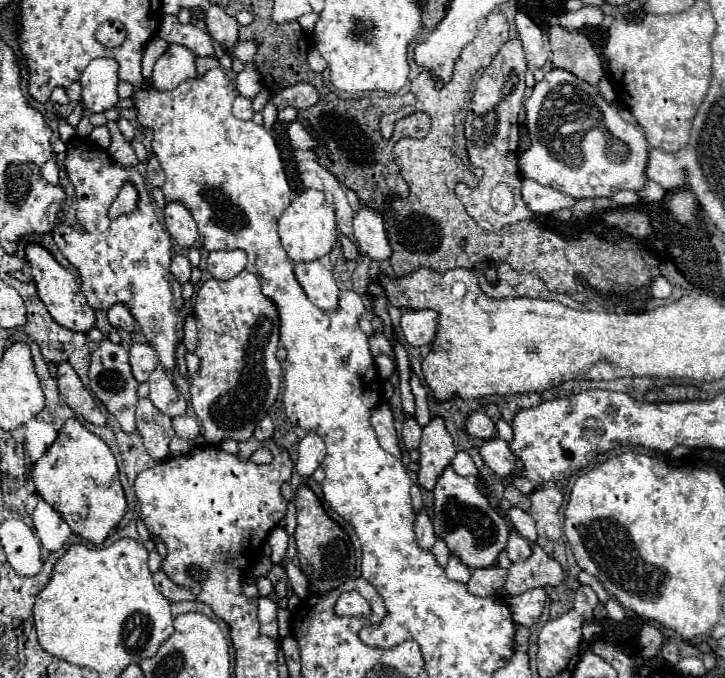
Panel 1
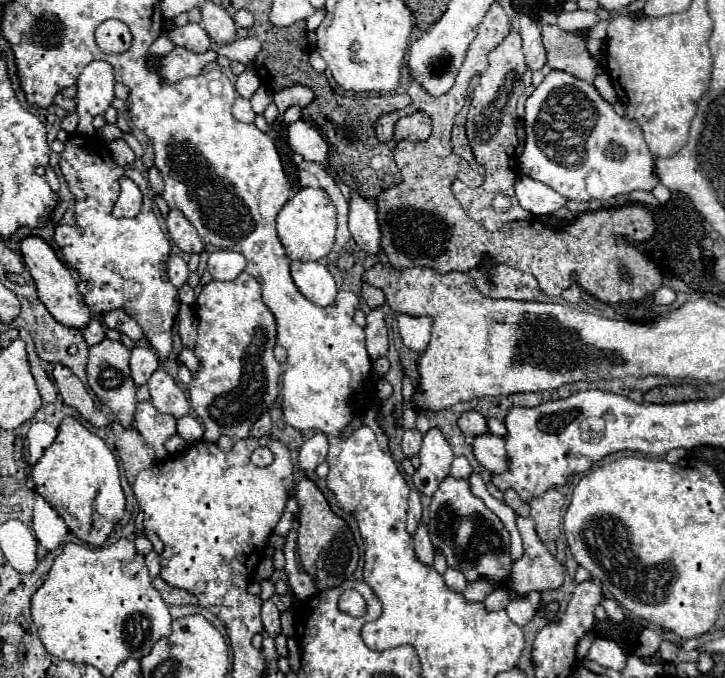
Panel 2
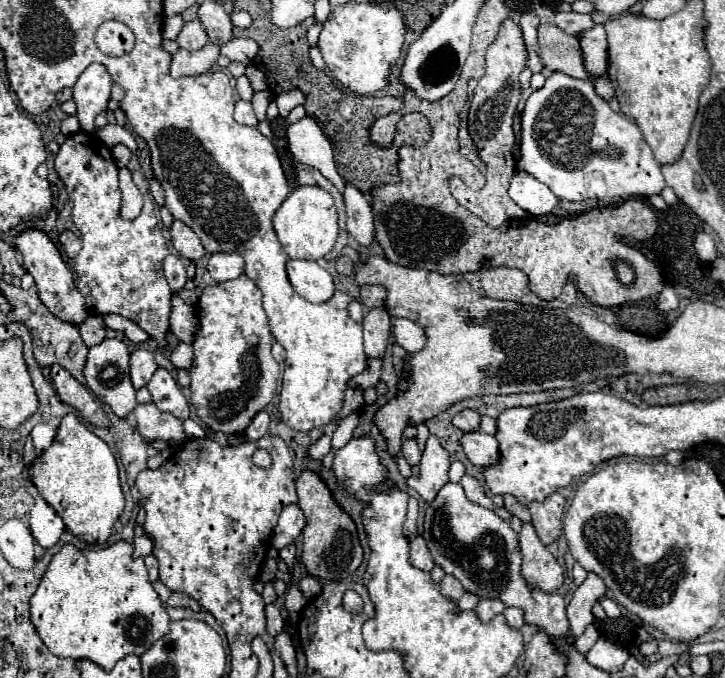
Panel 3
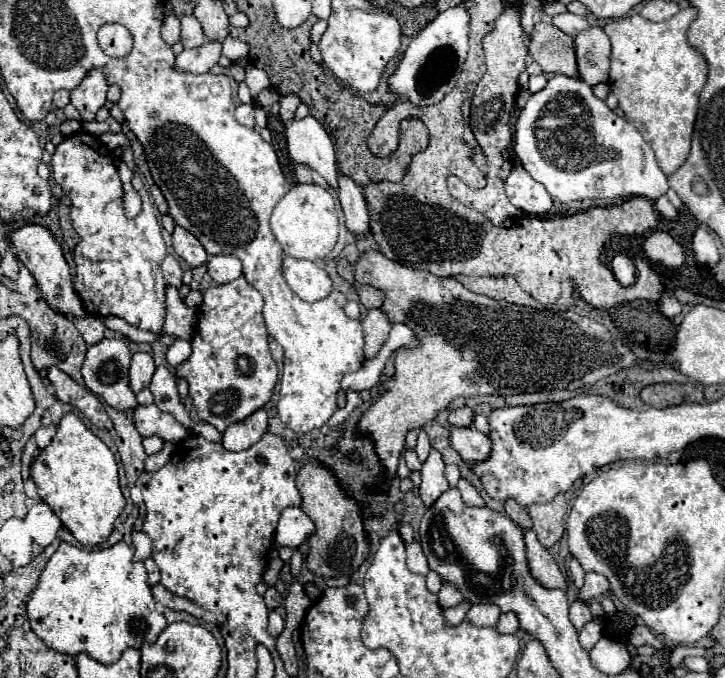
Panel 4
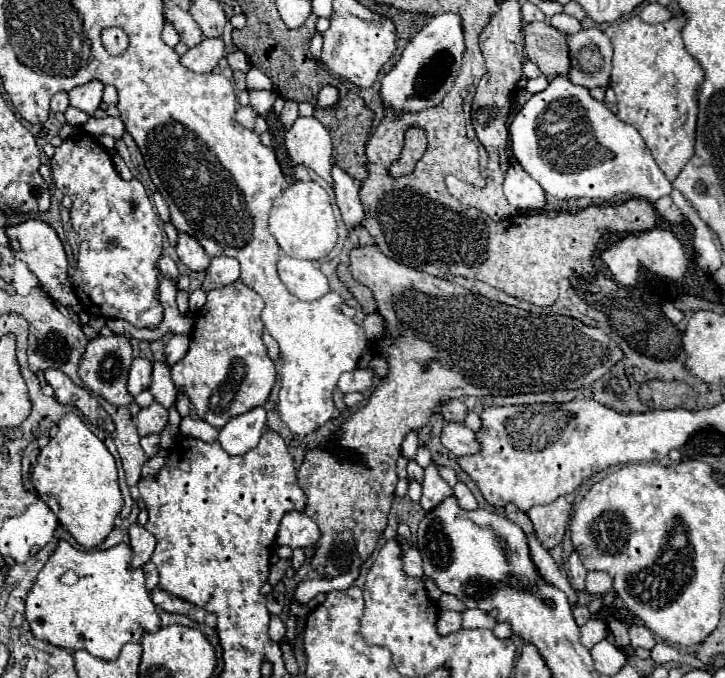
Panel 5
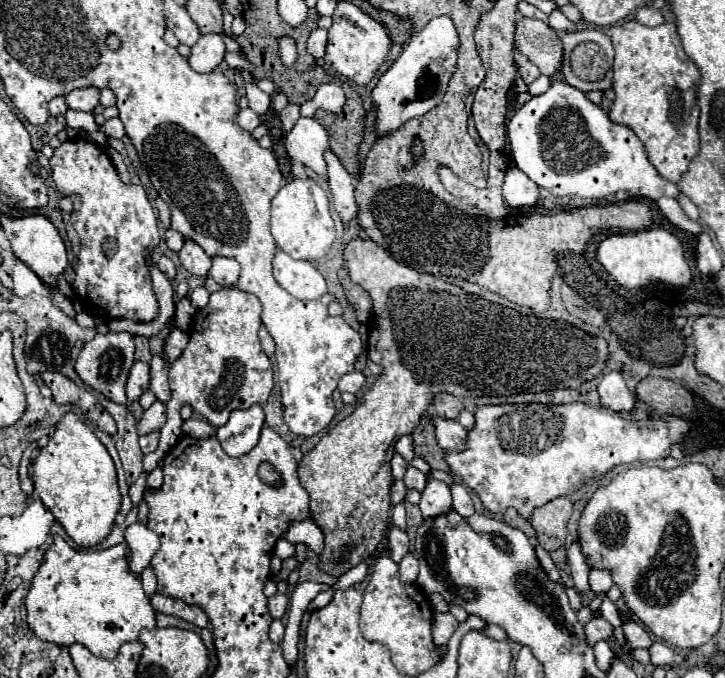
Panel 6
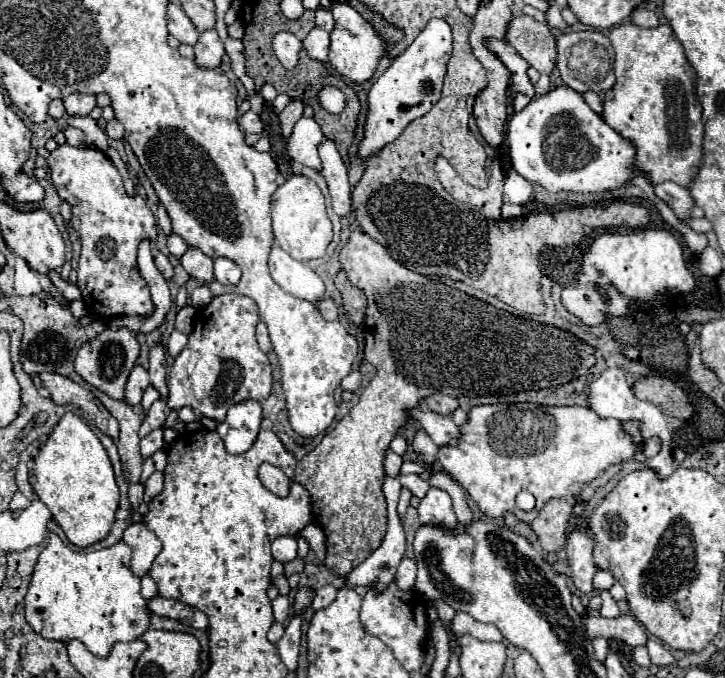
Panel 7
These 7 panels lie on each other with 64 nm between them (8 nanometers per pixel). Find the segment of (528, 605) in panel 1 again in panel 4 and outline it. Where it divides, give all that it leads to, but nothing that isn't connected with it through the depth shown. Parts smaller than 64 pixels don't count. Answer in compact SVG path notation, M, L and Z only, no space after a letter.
M504 612L504 614L500 614L500 620L498 620L498 626L496 628L502 634L514 634L514 632L518 632L516 612Z

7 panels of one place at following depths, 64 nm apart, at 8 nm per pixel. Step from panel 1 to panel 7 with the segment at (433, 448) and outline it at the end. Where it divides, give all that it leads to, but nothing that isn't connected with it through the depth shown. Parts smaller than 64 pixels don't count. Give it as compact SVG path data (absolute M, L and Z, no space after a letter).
M430 486L426 496L420 500L418 514L420 514L422 524L436 524L436 526L444 526L444 528L456 526L456 514L452 510L452 500L450 500L448 492L444 492L436 486Z

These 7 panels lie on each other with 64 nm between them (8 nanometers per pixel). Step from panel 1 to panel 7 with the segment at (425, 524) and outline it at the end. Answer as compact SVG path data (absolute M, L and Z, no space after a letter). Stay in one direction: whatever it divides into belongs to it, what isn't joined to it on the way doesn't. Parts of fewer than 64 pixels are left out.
M404 558L396 570L396 582L400 590L412 590L416 582L416 562L410 558Z

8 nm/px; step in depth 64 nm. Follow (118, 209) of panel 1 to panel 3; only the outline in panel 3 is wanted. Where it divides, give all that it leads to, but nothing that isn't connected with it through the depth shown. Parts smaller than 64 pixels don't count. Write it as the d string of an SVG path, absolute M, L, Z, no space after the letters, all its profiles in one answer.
M120 168L120 190L122 190L122 204L120 216L122 218L136 218L142 210L142 194L132 182L128 168Z

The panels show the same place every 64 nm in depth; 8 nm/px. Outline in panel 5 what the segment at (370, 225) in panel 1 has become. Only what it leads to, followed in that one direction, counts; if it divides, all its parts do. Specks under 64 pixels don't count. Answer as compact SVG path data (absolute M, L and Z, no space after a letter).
M338 166L332 168L332 178L334 178L334 192L336 192L336 204L342 212L344 224L348 228L358 228L362 226L364 220L364 208L358 196L360 186Z

